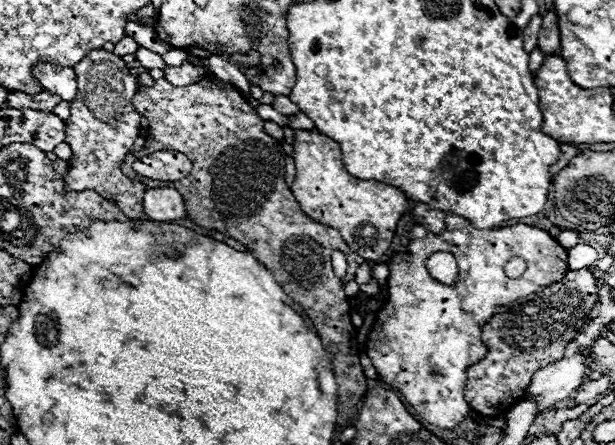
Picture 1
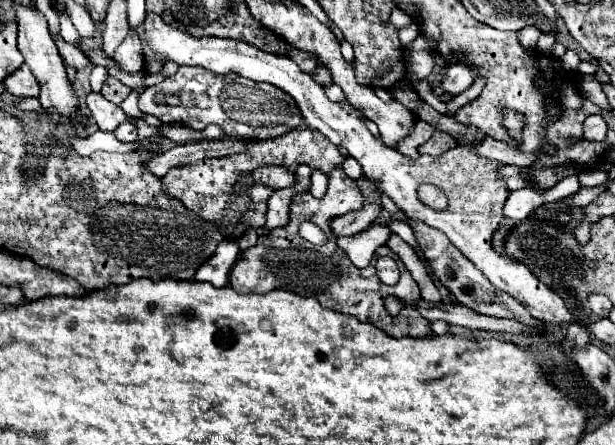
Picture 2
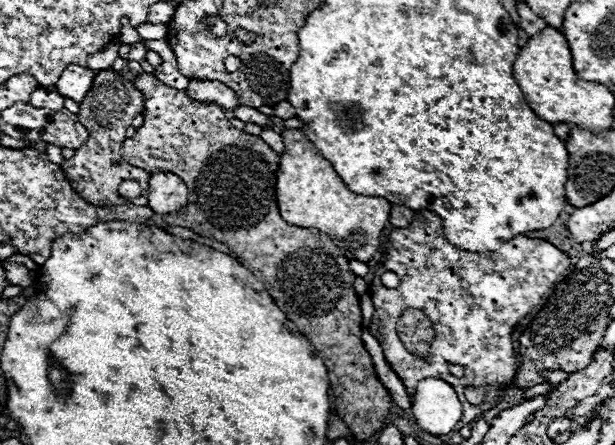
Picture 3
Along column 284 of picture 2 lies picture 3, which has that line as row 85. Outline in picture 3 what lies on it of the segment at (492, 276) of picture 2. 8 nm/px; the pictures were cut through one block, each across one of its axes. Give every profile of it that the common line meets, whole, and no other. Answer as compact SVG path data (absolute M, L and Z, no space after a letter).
M72 64L60 74L60 80L56 82L56 88L64 98L72 98L72 100L80 102L88 94L88 88L92 88L94 78L96 78L94 70Z

